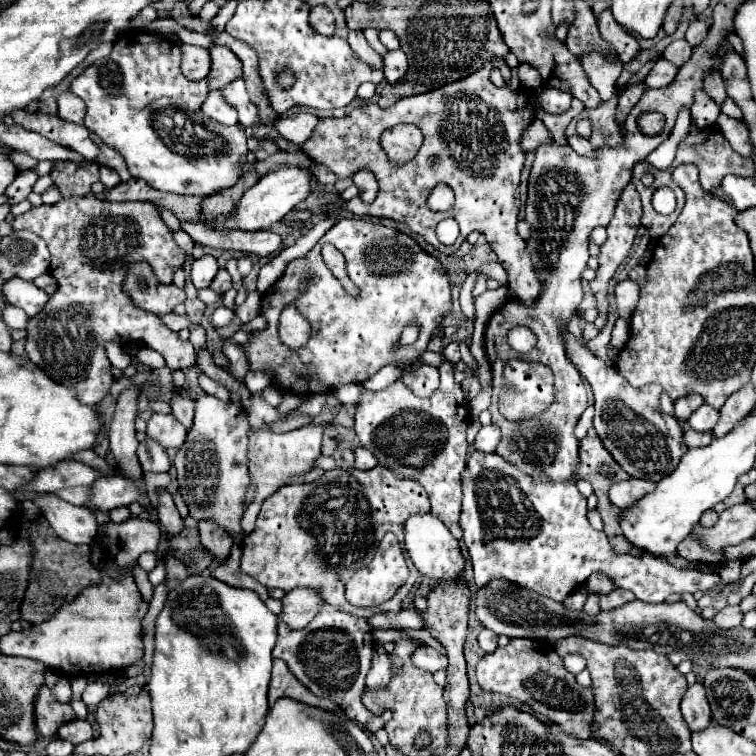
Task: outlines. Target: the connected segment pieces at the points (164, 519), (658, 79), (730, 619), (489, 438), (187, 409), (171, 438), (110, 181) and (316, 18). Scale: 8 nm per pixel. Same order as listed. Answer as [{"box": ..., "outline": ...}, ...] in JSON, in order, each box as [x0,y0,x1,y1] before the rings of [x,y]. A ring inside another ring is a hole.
[{"box":[157,493,185,535],"outline":[[[171,493],[159,495],[157,511],[159,511],[159,523],[165,527],[165,531],[169,535],[179,535],[183,531],[185,523],[183,523],[183,517],[179,515],[179,511],[177,511],[173,499],[171,499]]]},{"box":[645,57,677,87],"outline":[[[663,57],[655,63],[655,67],[649,71],[649,75],[645,77],[645,85],[647,87],[665,87],[665,85],[669,85],[673,79],[675,79],[675,75],[677,75],[677,67],[675,65],[671,65],[669,61],[665,61]]]},{"box":[711,607,743,629],"outline":[[[725,607],[715,617],[711,617],[711,621],[715,621],[715,625],[719,625],[719,629],[731,629],[741,623],[741,617],[743,615],[741,615],[739,607]]]},{"box":[475,425,499,453],"outline":[[[485,425],[479,429],[477,437],[475,437],[475,449],[483,451],[483,453],[491,453],[497,449],[499,445],[499,427],[497,425]]]},{"box":[171,397,193,427],"outline":[[[175,397],[175,399],[171,399],[171,407],[173,407],[173,415],[175,415],[185,427],[191,427],[191,423],[193,423],[193,401]]]},{"box":[147,413,187,449],"outline":[[[153,413],[147,423],[147,435],[165,445],[167,449],[177,449],[185,441],[187,429],[173,415]]]},{"box":[99,165,121,190],"outline":[[[101,165],[99,167],[100,181],[105,183],[105,187],[107,190],[111,189],[111,187],[115,187],[121,179],[119,179],[119,173],[115,171],[115,169],[111,169],[111,167],[107,167],[107,165]]]},{"box":[309,5,335,37],"outline":[[[317,5],[317,7],[313,7],[313,9],[311,9],[311,17],[309,17],[309,21],[311,21],[313,29],[315,29],[317,33],[321,33],[321,35],[331,37],[331,35],[335,33],[335,17],[333,17],[331,9],[325,7],[325,5]]]}]

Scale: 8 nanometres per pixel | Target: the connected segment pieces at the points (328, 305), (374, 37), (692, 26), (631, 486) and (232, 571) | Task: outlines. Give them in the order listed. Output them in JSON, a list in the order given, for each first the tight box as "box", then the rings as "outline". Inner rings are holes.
[{"box":[243,217,451,395],"outline":[[[343,217],[317,241],[317,245],[307,253],[307,257],[293,259],[287,265],[283,277],[277,279],[277,283],[269,291],[263,293],[261,315],[267,319],[267,327],[263,331],[249,331],[249,341],[243,345],[243,353],[247,357],[251,371],[265,371],[271,377],[271,383],[275,383],[283,391],[291,391],[295,395],[327,393],[327,391],[335,391],[337,387],[347,385],[347,383],[363,383],[369,377],[373,377],[387,363],[415,361],[421,353],[427,351],[433,331],[441,325],[443,317],[449,311],[451,311],[449,273],[443,269],[443,265],[437,257],[423,251],[409,235],[405,235],[393,227],[385,227],[381,223],[371,223],[365,219]],[[323,243],[335,245],[345,255],[347,275],[359,287],[359,297],[351,297],[349,293],[345,293],[343,285],[327,269],[327,265],[321,259]],[[305,277],[311,277],[311,281],[305,287],[301,287]],[[293,299],[295,299],[299,313],[311,325],[311,339],[299,349],[285,347],[277,335],[279,315],[281,315],[283,307],[289,305]],[[409,323],[415,323],[419,327],[417,341],[411,345],[393,349],[401,337],[401,331]]]},{"box":[363,29,389,57],"outline":[[[365,29],[363,33],[365,33],[367,43],[369,43],[369,45],[371,45],[371,47],[381,55],[381,57],[383,57],[383,55],[387,55],[387,51],[389,51],[389,49],[379,41],[379,31],[377,31],[377,29]]]},{"box":[685,19,709,47],"outline":[[[695,19],[695,21],[691,21],[691,23],[689,23],[689,29],[687,29],[685,39],[687,39],[693,47],[697,47],[697,45],[705,39],[707,31],[709,31],[709,27],[707,27],[701,19]]]},{"box":[609,479,655,507],"outline":[[[627,479],[627,481],[621,481],[621,483],[615,483],[611,489],[609,489],[609,499],[613,505],[617,507],[627,507],[627,505],[633,505],[635,501],[639,501],[639,497],[647,495],[647,493],[653,493],[655,491],[655,483],[651,481],[643,481],[643,479]]]},{"box":[211,545,267,601],"outline":[[[233,545],[231,547],[231,557],[227,557],[227,561],[223,561],[223,565],[217,565],[211,575],[231,587],[241,587],[241,589],[251,589],[255,591],[263,601],[267,601],[267,587],[259,585],[253,577],[247,577],[241,569],[239,569],[239,559],[241,559],[241,545]]]}]

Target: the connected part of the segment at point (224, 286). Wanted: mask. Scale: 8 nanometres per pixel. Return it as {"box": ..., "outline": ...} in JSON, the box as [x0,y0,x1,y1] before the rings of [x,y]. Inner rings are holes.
{"box":[209,269,231,295],"outline":[[[221,269],[221,271],[215,275],[215,281],[211,281],[209,287],[211,287],[215,293],[223,295],[225,291],[231,289],[231,275],[229,275],[225,269]]]}

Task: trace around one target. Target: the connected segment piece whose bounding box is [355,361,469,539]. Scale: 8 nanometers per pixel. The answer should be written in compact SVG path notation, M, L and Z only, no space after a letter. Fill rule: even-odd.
M449 361L439 367L439 373L441 387L429 399L415 397L401 379L383 391L365 391L355 411L355 433L361 445L377 457L379 465L391 469L399 479L419 481L431 499L431 513L461 539L461 471L465 469L469 449L465 439L469 401L455 381Z

